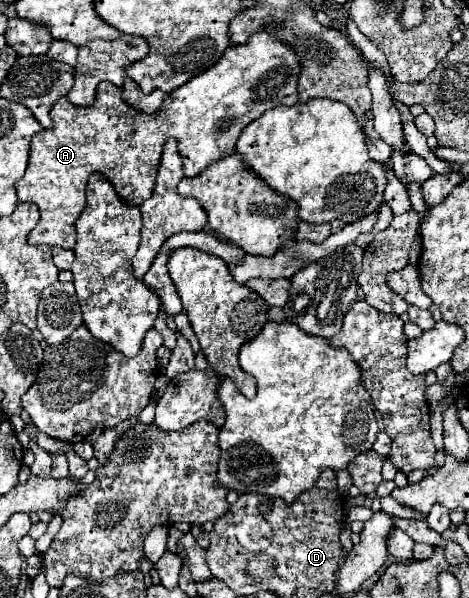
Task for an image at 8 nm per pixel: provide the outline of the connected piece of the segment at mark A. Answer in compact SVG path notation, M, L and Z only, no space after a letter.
M260 31L250 37L248 45L232 45L224 57L210 67L208 71L192 77L186 85L172 91L162 103L160 113L146 115L140 113L122 99L122 89L108 81L98 85L98 97L90 107L72 105L66 97L58 99L52 107L52 129L44 129L32 137L30 143L30 161L26 175L16 183L16 193L20 201L32 201L40 209L40 221L30 231L28 243L38 245L56 245L64 249L72 249L76 241L74 221L80 217L82 209L86 207L84 191L88 177L92 173L104 175L114 187L118 197L122 197L128 205L142 205L154 191L154 181L162 157L162 149L170 137L178 141L178 153L184 161L184 177L196 177L202 173L212 161L220 161L236 153L236 141L244 127L258 119L264 111L276 105L294 105L298 103L296 81L300 73L298 55L284 43L280 43L274 35L278 31Z

